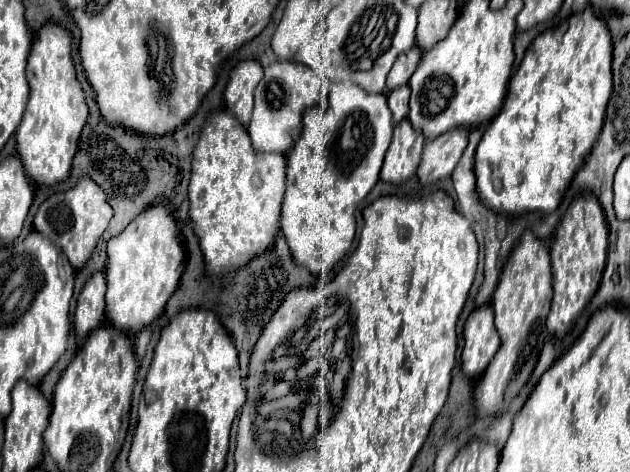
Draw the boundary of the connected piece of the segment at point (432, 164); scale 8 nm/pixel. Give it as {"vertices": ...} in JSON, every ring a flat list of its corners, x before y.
{"vertices":[[455,128,427,142,417,170,421,184,433,184,445,176,451,176,463,150,467,148,467,136,469,132,465,128]]}

